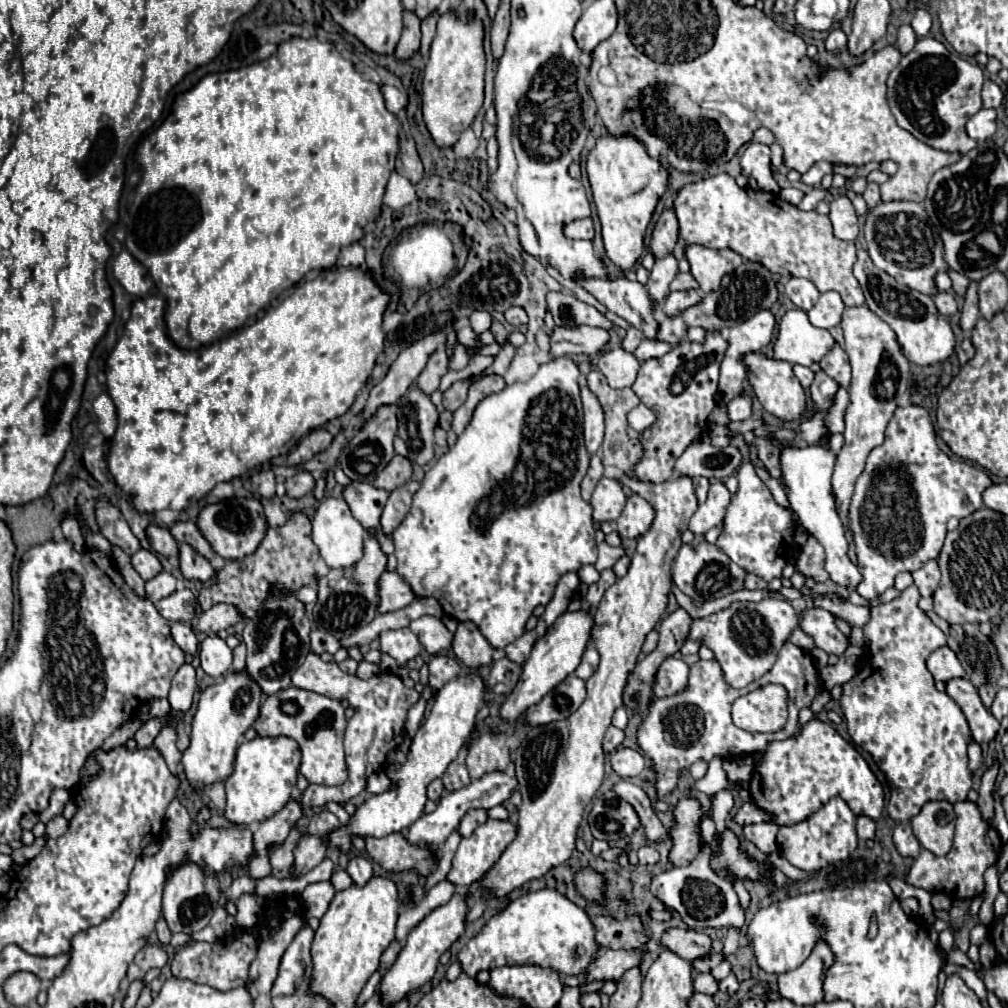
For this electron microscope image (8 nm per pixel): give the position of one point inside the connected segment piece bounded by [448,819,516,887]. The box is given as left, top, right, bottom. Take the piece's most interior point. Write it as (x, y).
(476, 854)

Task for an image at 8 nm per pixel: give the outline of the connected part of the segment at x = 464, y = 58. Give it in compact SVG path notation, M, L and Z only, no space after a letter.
M440 15L422 81L422 115L426 129L438 147L452 147L460 133L472 125L478 109L482 107L486 71L482 39L484 29L478 19L462 23L456 15Z

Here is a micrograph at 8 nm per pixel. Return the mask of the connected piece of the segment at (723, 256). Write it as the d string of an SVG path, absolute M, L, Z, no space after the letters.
M686 245L686 259L690 263L690 275L698 281L704 293L716 291L726 273L742 265L742 257L732 249L708 249Z

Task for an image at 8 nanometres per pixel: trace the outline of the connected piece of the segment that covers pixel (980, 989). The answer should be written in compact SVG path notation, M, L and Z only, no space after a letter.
M961 967L959 975L964 980L966 985L972 989L980 1000L987 998L987 989L981 978L973 970L969 970L966 967Z

